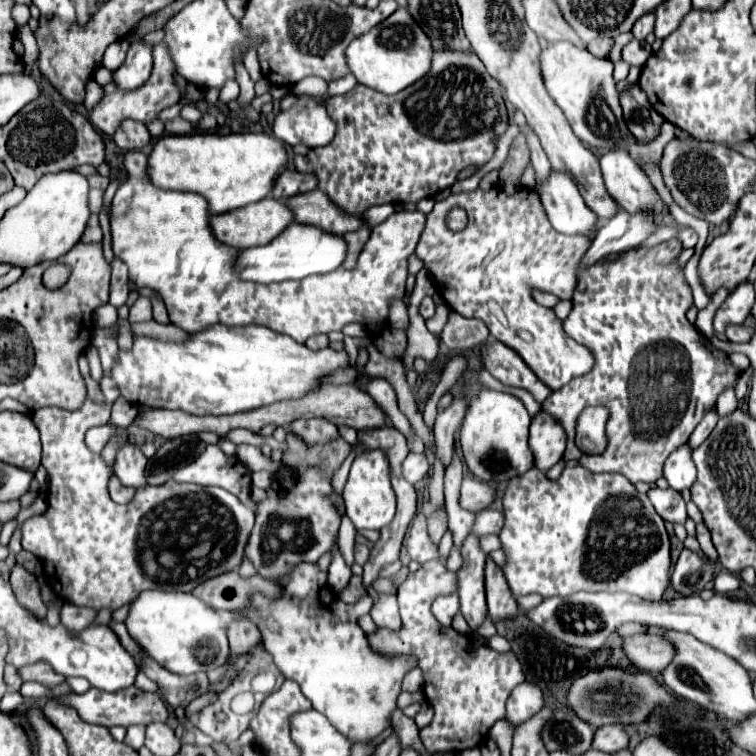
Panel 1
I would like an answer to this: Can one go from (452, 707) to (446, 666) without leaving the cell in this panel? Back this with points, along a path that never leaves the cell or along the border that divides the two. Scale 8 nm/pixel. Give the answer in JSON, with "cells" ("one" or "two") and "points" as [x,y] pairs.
{"cells":"one","points":[[447,688]]}

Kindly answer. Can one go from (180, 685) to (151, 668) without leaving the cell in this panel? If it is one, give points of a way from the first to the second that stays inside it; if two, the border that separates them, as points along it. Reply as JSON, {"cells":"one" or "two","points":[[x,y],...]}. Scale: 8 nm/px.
{"cells":"one","points":[[166,680]]}

